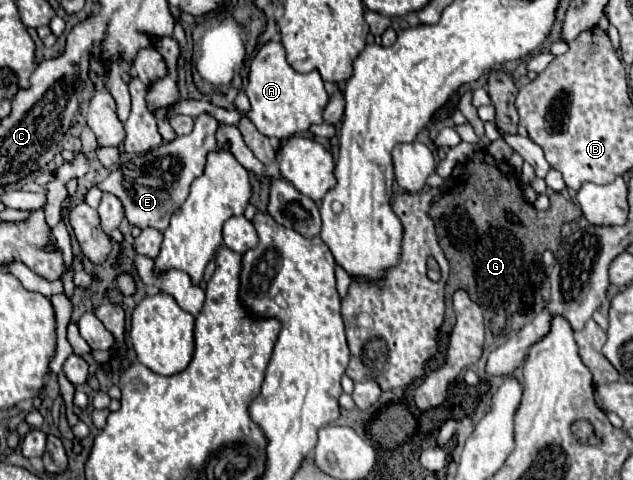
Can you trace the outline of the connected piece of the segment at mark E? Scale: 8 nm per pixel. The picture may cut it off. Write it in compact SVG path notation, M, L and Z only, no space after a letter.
M208 114L198 116L194 130L190 134L176 136L172 142L164 142L158 148L142 156L134 156L132 160L120 164L116 170L108 174L108 178L100 184L100 188L106 188L106 192L122 200L124 214L132 226L138 226L138 228L152 226L158 230L166 230L170 216L186 200L192 180L202 176L206 154L218 148L216 138L214 138L216 128L218 128L218 122L212 116Z

